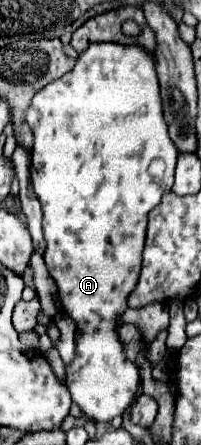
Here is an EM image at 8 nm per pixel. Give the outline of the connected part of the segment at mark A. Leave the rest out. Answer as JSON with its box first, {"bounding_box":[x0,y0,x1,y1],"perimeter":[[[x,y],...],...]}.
{"bounding_box":[25,43,176,421],"perimeter":[[[92,43],[76,61],[74,69],[66,73],[62,79],[50,83],[50,87],[44,87],[34,95],[30,101],[30,107],[26,109],[25,121],[34,133],[34,144],[30,154],[30,174],[31,181],[38,197],[42,203],[44,211],[44,221],[42,221],[42,231],[46,239],[46,251],[44,251],[44,261],[50,271],[50,277],[54,279],[58,287],[58,297],[62,309],[72,317],[76,323],[76,355],[70,365],[66,365],[66,387],[72,395],[72,401],[94,421],[112,421],[116,415],[122,415],[124,409],[130,405],[130,401],[136,395],[138,389],[138,369],[134,363],[130,363],[122,351],[122,343],[118,337],[118,315],[128,307],[126,299],[130,297],[130,291],[134,291],[142,267],[142,247],[146,241],[146,223],[148,223],[148,213],[160,203],[162,195],[170,191],[174,183],[174,167],[176,167],[176,147],[172,139],[168,137],[168,125],[164,123],[162,115],[162,101],[160,101],[160,89],[158,89],[158,77],[154,71],[154,55],[146,53],[142,47],[136,45],[118,45],[118,43]]]}

